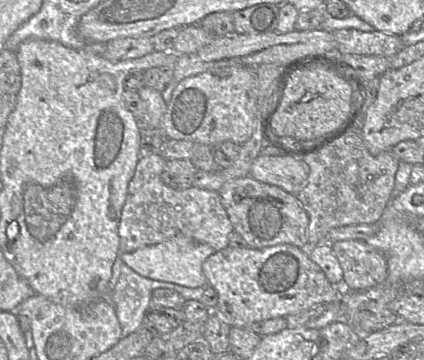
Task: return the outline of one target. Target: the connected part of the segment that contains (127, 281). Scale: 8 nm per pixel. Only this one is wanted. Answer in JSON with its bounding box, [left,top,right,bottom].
[110,261,206,337]

